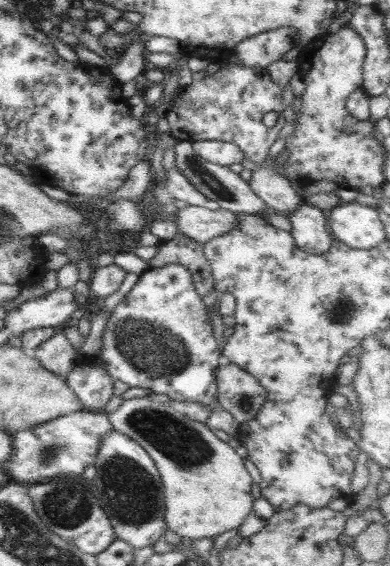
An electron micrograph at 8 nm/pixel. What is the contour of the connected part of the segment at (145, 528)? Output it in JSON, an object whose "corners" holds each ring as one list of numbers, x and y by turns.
{"corners":[[112,428,101,438,94,466,97,475,92,482,93,489,116,538,135,548,153,547,168,527,164,520,163,484,149,454,138,442]]}

